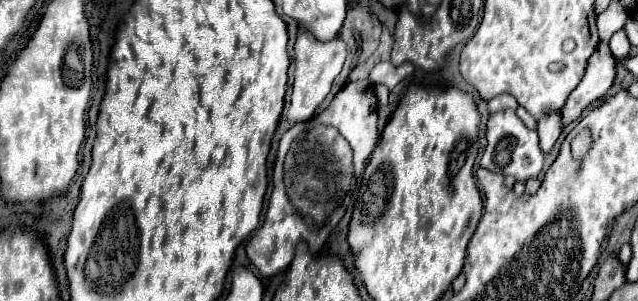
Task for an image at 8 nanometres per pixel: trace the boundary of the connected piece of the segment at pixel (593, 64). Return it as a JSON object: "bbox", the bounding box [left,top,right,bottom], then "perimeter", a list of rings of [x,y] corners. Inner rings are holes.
{"bbox":[561,43,615,125],"perimeter":[[[599,43],[595,53],[589,59],[585,77],[577,85],[577,89],[569,95],[565,107],[561,109],[563,125],[579,119],[581,113],[597,99],[601,99],[615,79],[615,57],[611,55],[607,43]]]}

